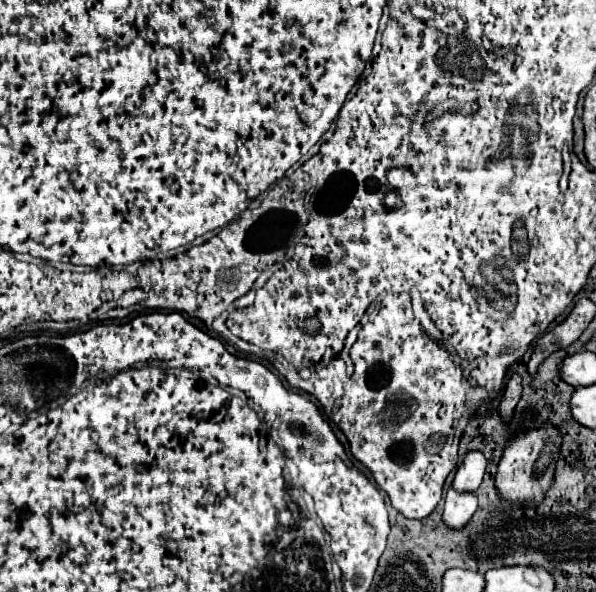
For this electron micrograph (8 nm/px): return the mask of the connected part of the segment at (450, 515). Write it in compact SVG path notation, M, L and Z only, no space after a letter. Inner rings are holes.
M449 489L447 497L445 497L443 521L451 529L461 529L473 517L475 509L477 509L477 495L475 493L459 493L455 489Z

